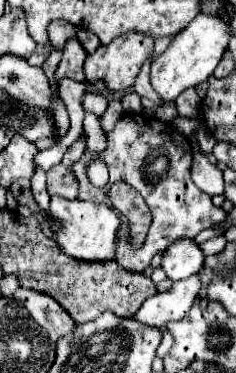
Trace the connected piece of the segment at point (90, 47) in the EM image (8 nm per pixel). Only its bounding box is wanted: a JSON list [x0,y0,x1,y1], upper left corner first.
[76,28,100,54]

